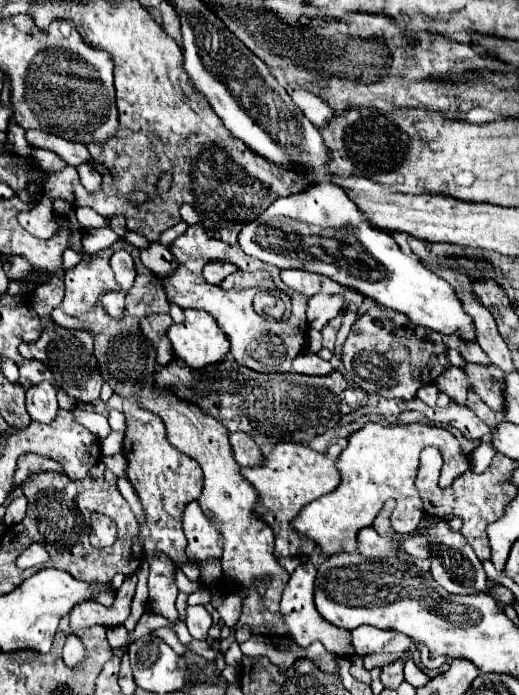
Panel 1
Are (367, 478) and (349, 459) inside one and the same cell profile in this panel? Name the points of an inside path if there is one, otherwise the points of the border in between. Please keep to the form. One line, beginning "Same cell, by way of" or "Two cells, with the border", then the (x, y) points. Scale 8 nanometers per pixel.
Same cell, by way of (366, 475)

